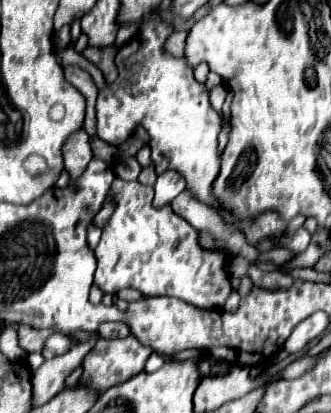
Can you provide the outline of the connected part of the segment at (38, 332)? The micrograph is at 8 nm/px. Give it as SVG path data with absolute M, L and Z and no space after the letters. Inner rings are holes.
M19 325L17 327L17 333L19 333L19 345L27 351L27 353L41 353L43 351L43 345L47 341L49 335L53 335L55 331L53 329L35 329L31 325Z

